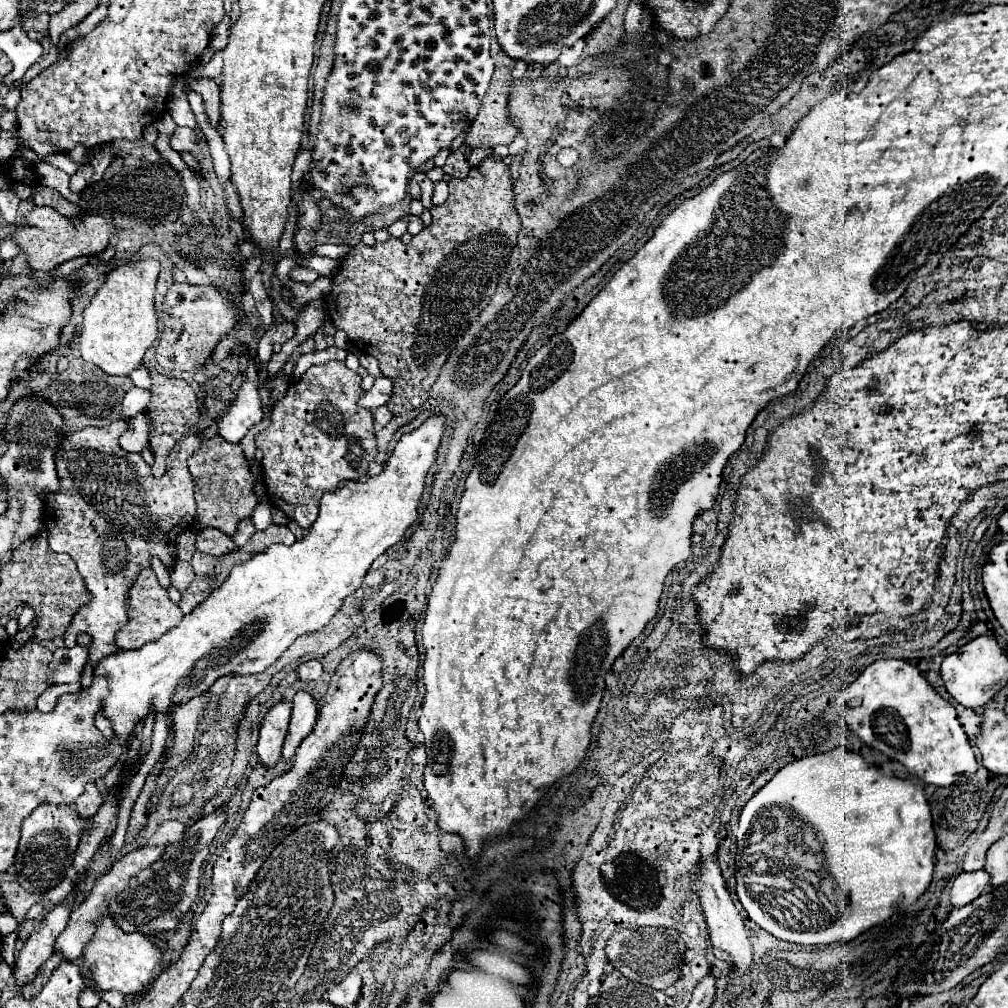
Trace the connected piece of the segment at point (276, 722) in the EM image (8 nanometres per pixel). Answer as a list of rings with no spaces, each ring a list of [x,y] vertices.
[[[279,701],[267,711],[263,719],[257,743],[257,755],[265,767],[275,767],[275,763],[281,759],[281,747],[287,735],[289,717],[291,717],[291,703]]]

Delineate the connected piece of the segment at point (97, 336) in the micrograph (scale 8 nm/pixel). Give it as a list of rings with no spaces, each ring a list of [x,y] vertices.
[[[141,259],[115,267],[105,285],[91,299],[83,313],[83,331],[79,337],[81,357],[107,375],[127,377],[143,361],[143,355],[157,339],[157,315],[153,307],[155,283],[159,275],[159,261]]]

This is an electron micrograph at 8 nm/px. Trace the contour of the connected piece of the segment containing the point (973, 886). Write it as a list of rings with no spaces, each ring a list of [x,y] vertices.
[[[983,869],[975,873],[959,873],[949,891],[949,907],[959,909],[963,905],[969,905],[989,887],[989,881],[991,879],[987,873],[983,873]]]

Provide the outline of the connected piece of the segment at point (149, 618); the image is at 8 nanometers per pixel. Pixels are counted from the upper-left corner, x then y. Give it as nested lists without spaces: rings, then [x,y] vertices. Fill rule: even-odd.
[[[151,567],[141,569],[139,577],[135,577],[135,585],[127,593],[127,627],[123,627],[117,633],[117,647],[119,649],[139,649],[141,645],[159,639],[163,633],[167,633],[171,627],[179,625],[183,619],[181,609],[169,599],[167,589],[163,589],[155,577],[155,571]]]

